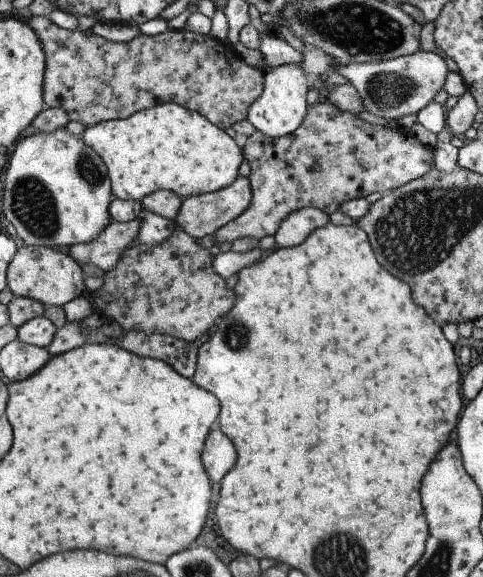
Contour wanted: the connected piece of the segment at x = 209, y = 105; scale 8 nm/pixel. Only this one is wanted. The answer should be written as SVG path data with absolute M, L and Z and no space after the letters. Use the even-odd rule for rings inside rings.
M31 16L26 24L35 32L44 53L44 107L64 109L68 121L78 121L85 128L107 120L125 119L139 110L171 102L200 113L209 123L225 130L246 119L248 107L259 97L264 85L264 74L236 57L229 42L219 43L208 34L163 28L159 35L138 34L129 41L114 42L95 34L85 37L80 31L59 28L48 16Z

